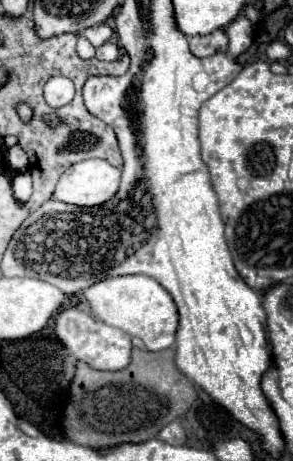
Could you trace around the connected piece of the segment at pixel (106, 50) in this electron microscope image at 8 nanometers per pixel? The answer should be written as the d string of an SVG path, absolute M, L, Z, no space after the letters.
M107 41L101 47L97 47L97 59L99 61L113 61L117 57L119 57L119 47L115 43Z

